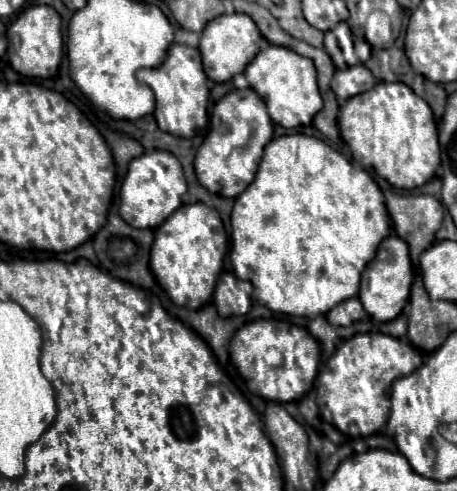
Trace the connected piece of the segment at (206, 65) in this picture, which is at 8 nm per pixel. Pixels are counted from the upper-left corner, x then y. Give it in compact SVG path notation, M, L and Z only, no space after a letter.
M243 13L221 15L209 21L209 25L201 33L201 43L199 43L199 51L203 57L203 69L207 77L215 83L223 83L223 81L229 81L233 75L243 73L245 65L257 55L259 41L261 41L261 33L257 25L253 23L251 17Z

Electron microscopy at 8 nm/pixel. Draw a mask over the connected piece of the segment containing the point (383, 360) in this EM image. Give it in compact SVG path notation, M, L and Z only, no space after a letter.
M359 333L345 339L327 361L315 382L316 403L322 419L351 439L381 431L389 419L389 389L397 377L423 365L421 353L409 341L385 333Z

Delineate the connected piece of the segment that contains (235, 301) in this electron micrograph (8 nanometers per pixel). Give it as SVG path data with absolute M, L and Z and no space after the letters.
M229 271L221 273L213 295L219 315L221 317L245 315L251 307L251 291L253 287L249 281L241 281L235 273Z

